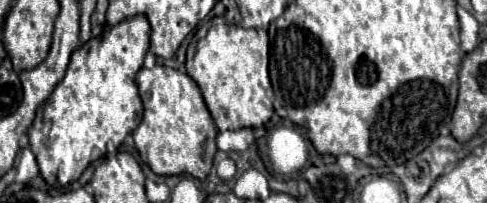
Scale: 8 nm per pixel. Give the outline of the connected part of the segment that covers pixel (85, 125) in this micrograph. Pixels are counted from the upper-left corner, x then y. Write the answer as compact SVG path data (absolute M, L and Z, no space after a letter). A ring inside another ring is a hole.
M133 16L91 38L71 54L63 80L43 102L41 116L33 120L27 132L47 184L67 186L77 182L91 162L117 153L125 136L141 124L143 104L135 86L135 74L143 66L149 34L147 18Z

